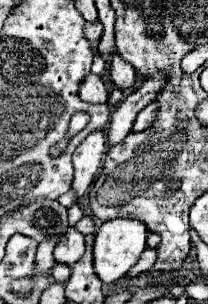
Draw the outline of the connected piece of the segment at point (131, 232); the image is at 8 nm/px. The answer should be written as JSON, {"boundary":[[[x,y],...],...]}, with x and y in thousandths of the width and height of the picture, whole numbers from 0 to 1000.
{"boundary":[[[524,724],[457,770],[447,809],[447,882],[486,928],[543,934],[582,921],[668,855],[678,829],[707,816],[707,757],[697,737],[668,724]]]}

